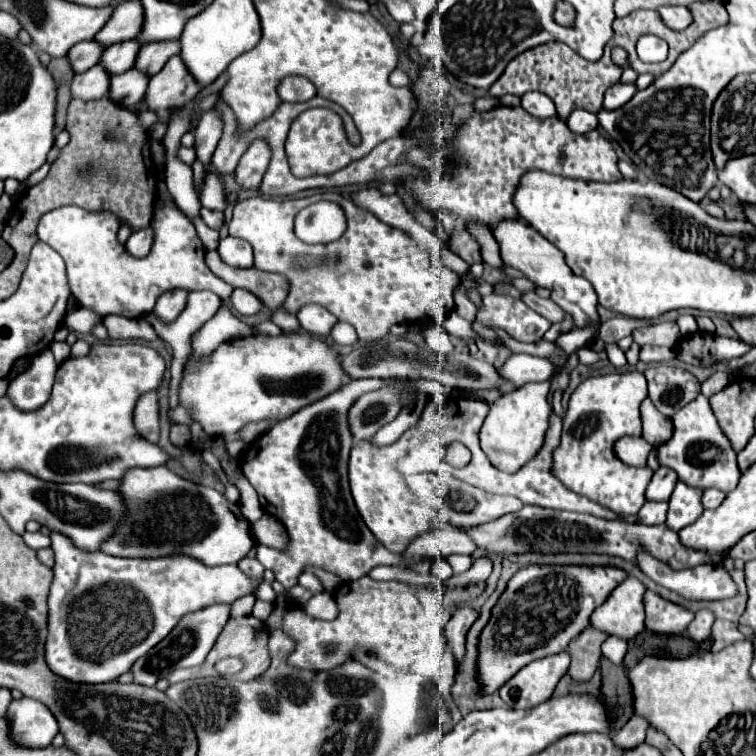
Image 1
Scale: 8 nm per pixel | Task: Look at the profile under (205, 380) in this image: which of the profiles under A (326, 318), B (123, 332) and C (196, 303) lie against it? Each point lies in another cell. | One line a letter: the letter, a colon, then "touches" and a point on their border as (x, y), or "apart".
A: touches (315, 336)
B: apart
C: touches (181, 378)

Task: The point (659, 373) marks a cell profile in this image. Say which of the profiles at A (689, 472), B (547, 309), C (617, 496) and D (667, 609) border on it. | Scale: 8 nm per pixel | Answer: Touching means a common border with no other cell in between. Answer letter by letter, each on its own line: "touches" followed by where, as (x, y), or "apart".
A: touches (684, 405)
B: apart
C: touches (646, 382)
D: apart

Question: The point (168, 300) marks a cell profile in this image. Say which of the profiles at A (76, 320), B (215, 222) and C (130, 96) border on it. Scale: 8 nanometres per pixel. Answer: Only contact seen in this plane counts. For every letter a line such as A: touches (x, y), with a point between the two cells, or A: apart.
A: apart
B: apart
C: apart

